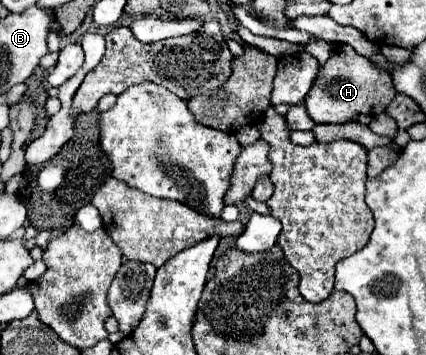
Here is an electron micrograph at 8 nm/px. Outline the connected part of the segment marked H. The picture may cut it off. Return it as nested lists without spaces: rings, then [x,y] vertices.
[[[338,44],[332,50],[332,56],[320,66],[318,78],[314,80],[304,104],[308,116],[316,124],[342,124],[352,120],[358,114],[376,116],[386,110],[386,106],[394,100],[396,90],[388,70],[378,68],[368,58],[360,56],[352,46]]]

